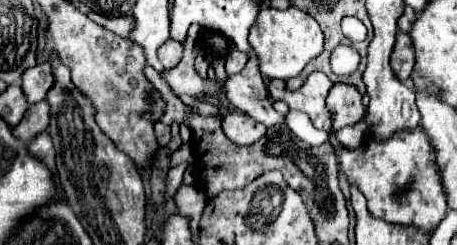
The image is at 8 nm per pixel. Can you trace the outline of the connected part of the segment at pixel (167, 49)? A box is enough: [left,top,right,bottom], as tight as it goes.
[158,40,182,68]

